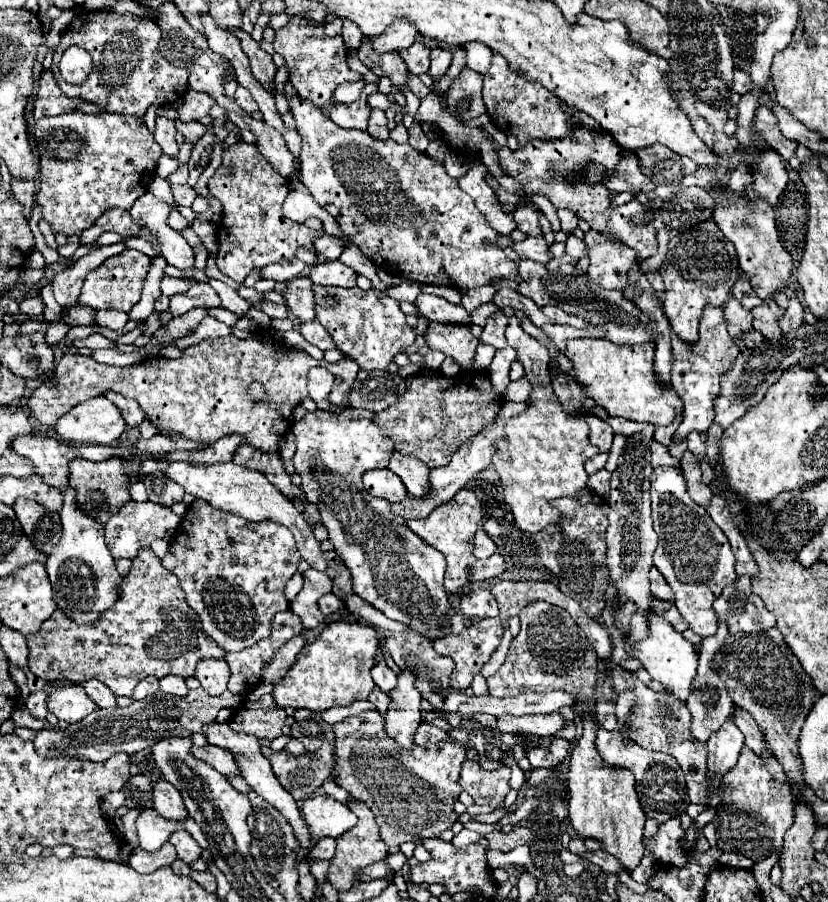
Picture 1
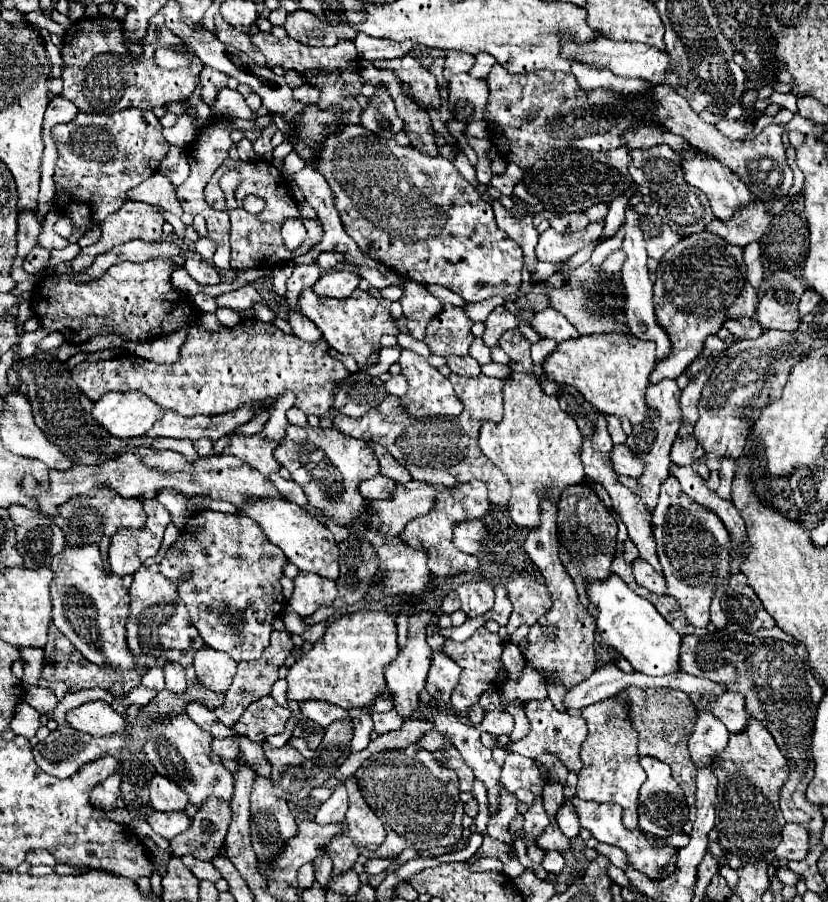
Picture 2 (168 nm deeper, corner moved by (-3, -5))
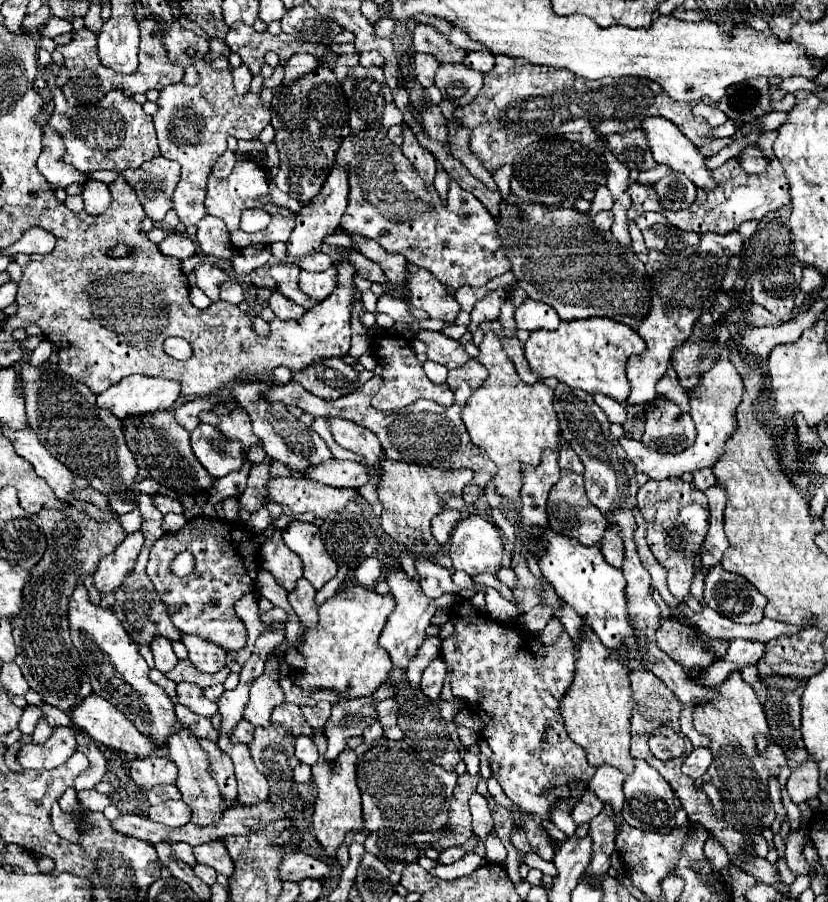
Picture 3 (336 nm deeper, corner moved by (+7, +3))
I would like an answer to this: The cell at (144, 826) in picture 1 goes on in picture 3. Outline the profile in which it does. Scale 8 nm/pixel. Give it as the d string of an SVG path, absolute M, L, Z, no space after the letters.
M164 801L160 805L150 807L148 817L168 827L182 827L190 823L190 809L188 805L184 805L184 801Z

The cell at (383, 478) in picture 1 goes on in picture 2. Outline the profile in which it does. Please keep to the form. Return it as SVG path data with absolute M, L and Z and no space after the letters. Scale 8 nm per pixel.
M382 475L370 477L362 481L358 487L362 497L366 499L390 499L394 495L394 489L396 489L396 481L390 481L390 477L382 477Z

